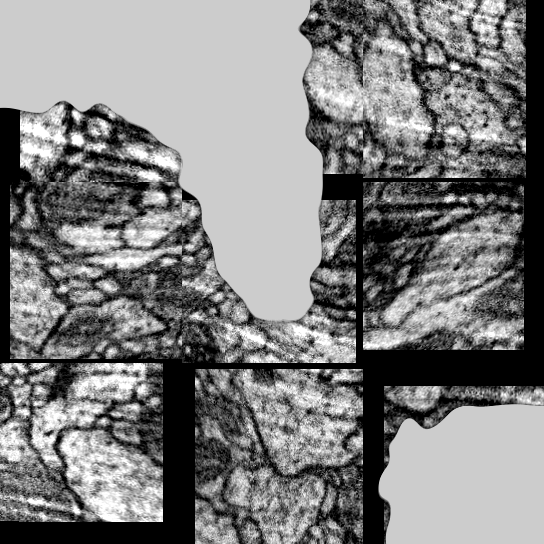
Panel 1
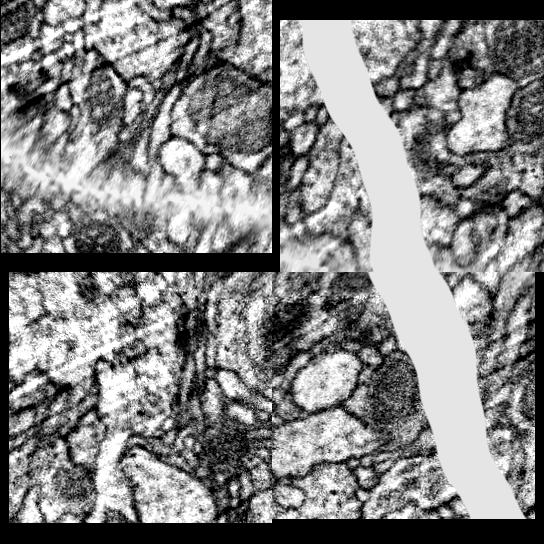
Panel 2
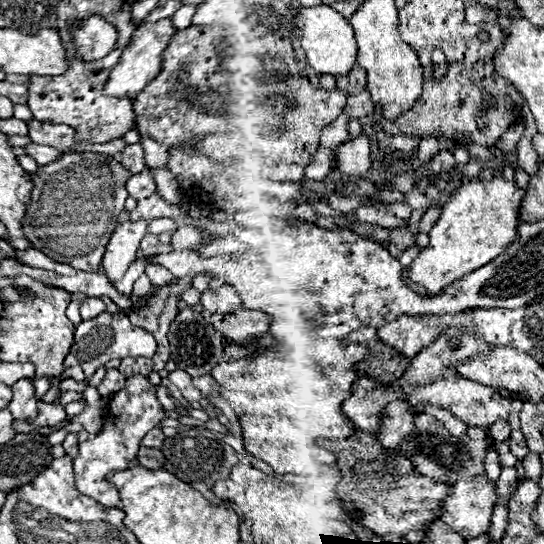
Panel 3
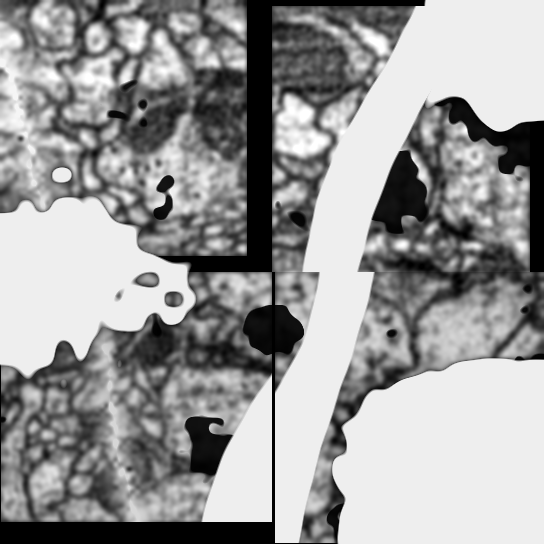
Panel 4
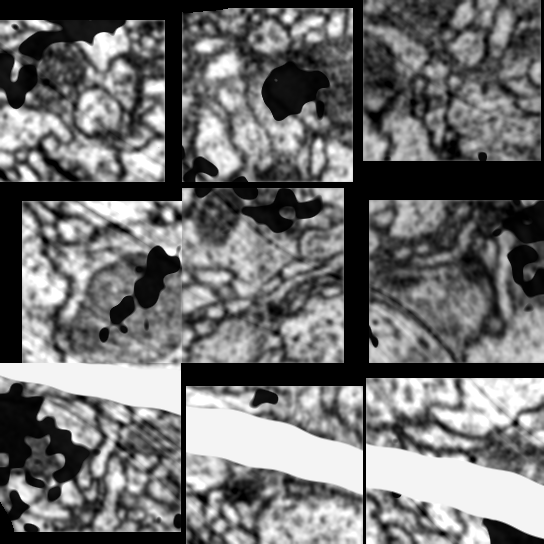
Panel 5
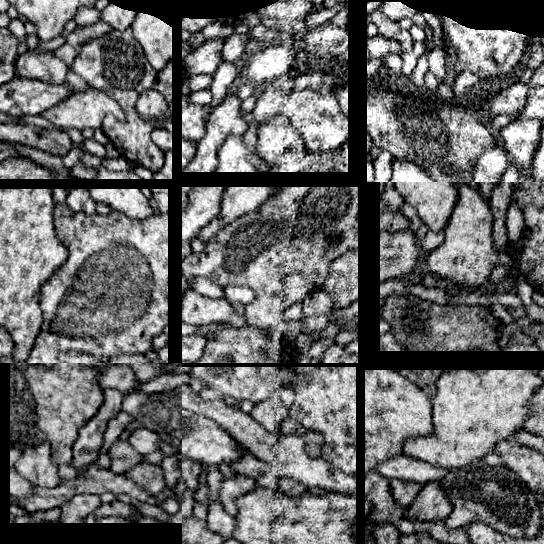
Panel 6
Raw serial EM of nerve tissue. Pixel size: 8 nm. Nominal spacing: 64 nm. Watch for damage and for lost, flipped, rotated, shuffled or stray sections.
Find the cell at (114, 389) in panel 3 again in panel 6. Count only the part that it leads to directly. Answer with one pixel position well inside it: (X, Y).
(124, 458)

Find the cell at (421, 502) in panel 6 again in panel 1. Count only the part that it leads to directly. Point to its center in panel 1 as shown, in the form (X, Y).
(421, 394)

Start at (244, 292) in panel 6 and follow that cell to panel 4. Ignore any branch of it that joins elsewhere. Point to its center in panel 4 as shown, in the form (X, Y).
(128, 198)

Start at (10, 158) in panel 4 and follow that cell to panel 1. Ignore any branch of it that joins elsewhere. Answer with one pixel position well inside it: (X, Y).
(84, 202)

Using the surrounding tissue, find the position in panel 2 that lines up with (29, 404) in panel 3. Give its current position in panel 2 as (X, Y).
(59, 11)

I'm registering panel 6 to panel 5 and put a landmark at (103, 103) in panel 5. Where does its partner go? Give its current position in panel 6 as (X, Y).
(157, 99)

